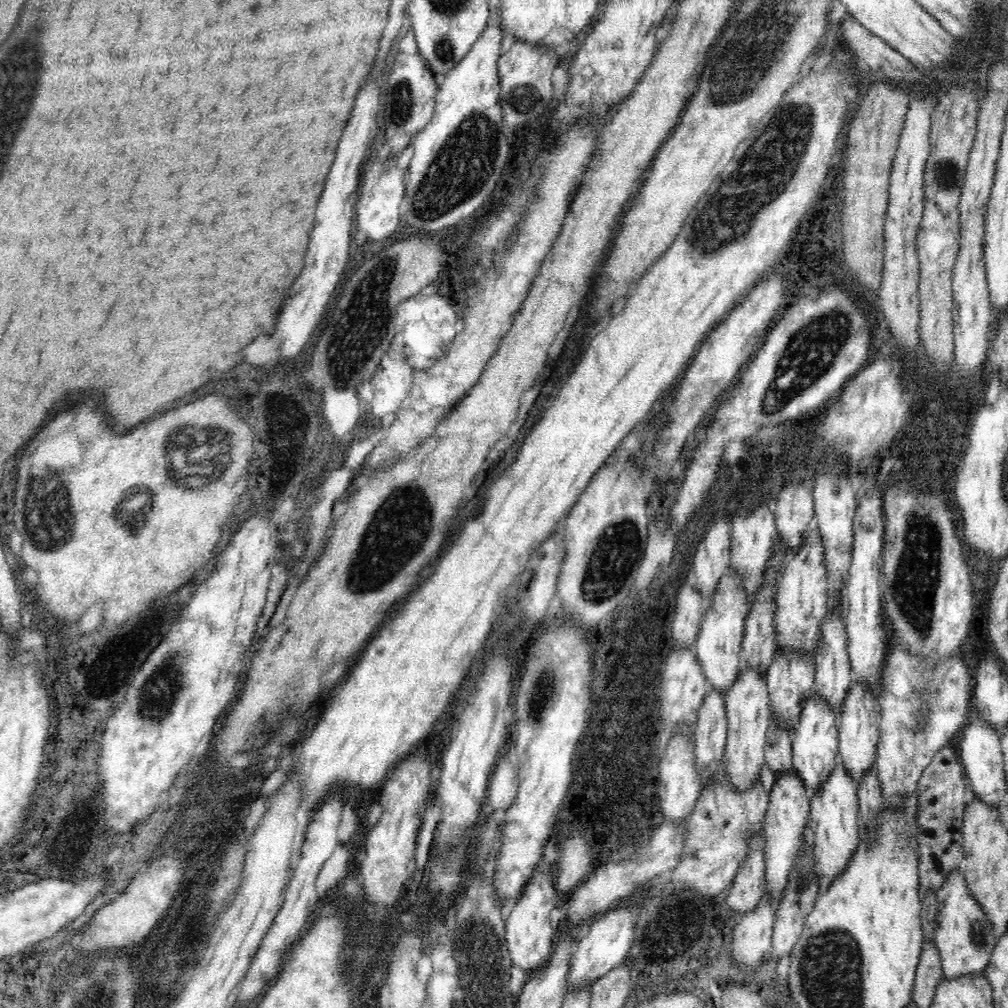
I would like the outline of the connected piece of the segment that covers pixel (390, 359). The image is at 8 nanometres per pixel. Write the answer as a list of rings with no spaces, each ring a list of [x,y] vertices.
[[[393,342],[371,378],[375,395],[369,404],[374,416],[380,418],[397,412],[402,401],[409,397],[413,370],[401,348]]]

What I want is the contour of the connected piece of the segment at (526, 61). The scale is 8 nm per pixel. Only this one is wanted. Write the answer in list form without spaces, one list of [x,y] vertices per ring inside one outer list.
[[[515,42],[507,53],[504,53],[497,62],[497,73],[500,79],[500,106],[506,123],[506,129],[516,129],[522,124],[526,124],[532,118],[536,118],[542,110],[552,103],[552,72],[559,65],[563,58],[559,56],[555,48],[536,48],[527,42]]]

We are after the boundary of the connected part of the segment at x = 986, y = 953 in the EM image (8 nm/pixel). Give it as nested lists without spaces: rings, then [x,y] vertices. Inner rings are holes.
[[[954,869],[948,874],[940,892],[936,895],[939,909],[933,941],[940,953],[944,976],[954,978],[963,974],[984,974],[998,937],[986,911],[968,892],[962,869]]]

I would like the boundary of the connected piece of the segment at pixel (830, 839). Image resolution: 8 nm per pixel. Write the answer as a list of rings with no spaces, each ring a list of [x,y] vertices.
[[[841,762],[836,763],[828,780],[818,788],[811,800],[811,810],[808,828],[814,831],[814,871],[818,877],[820,894],[825,893],[835,878],[844,872],[849,860],[852,860],[854,850],[860,844],[859,840],[859,801],[857,798],[857,782],[848,775],[846,767]]]

